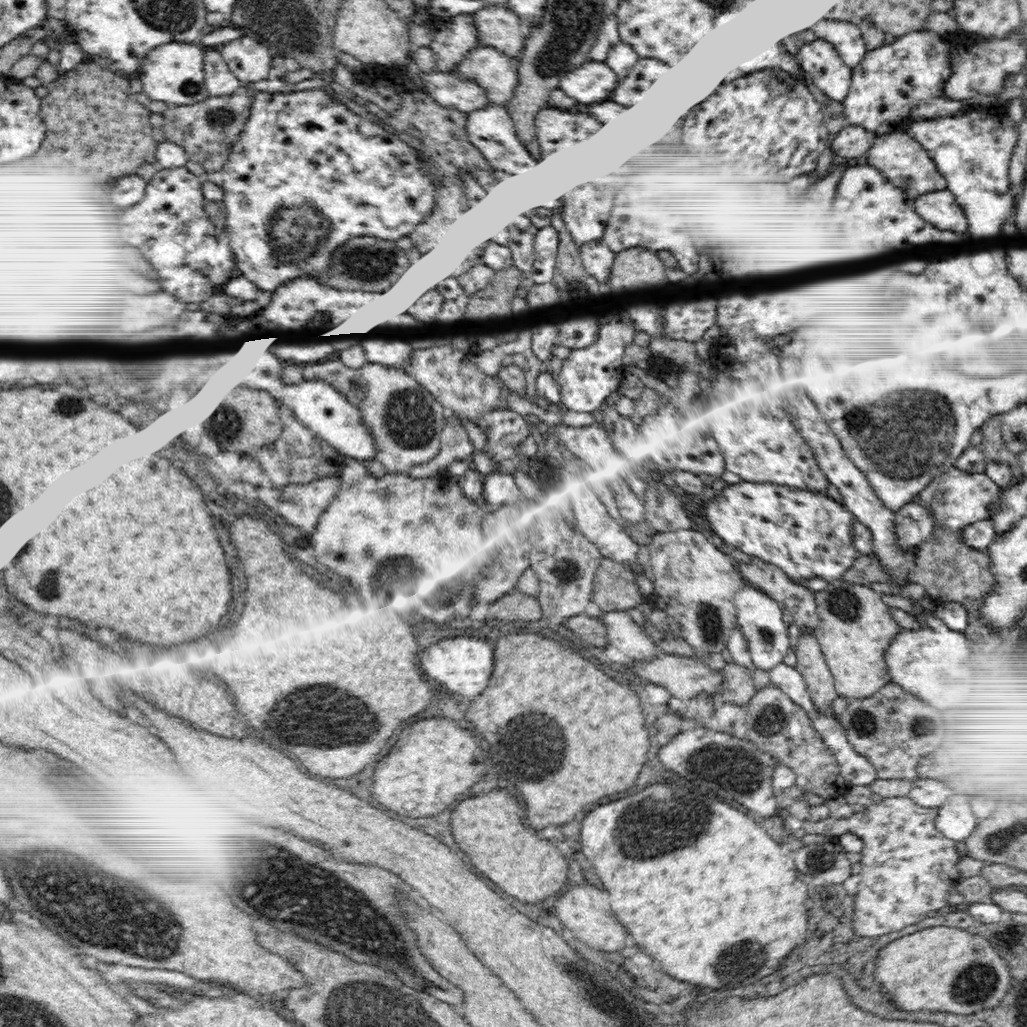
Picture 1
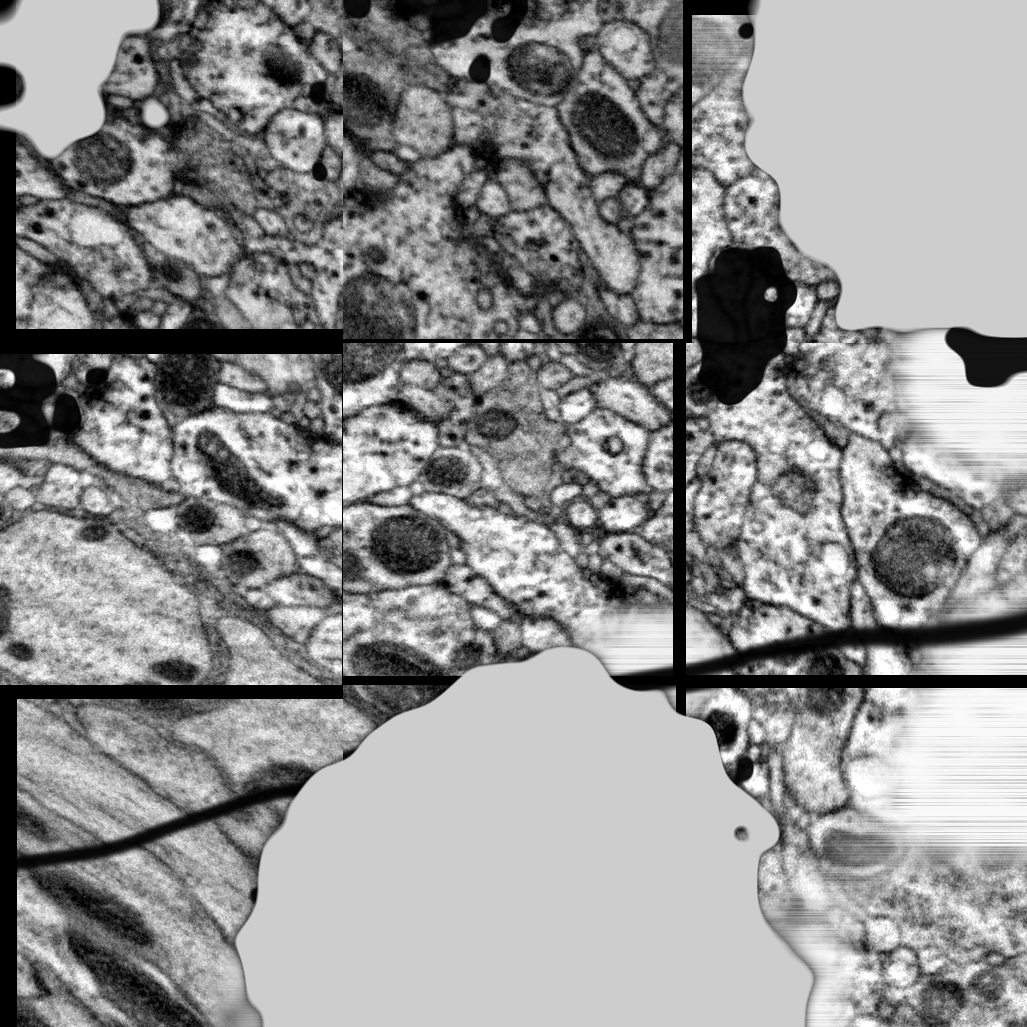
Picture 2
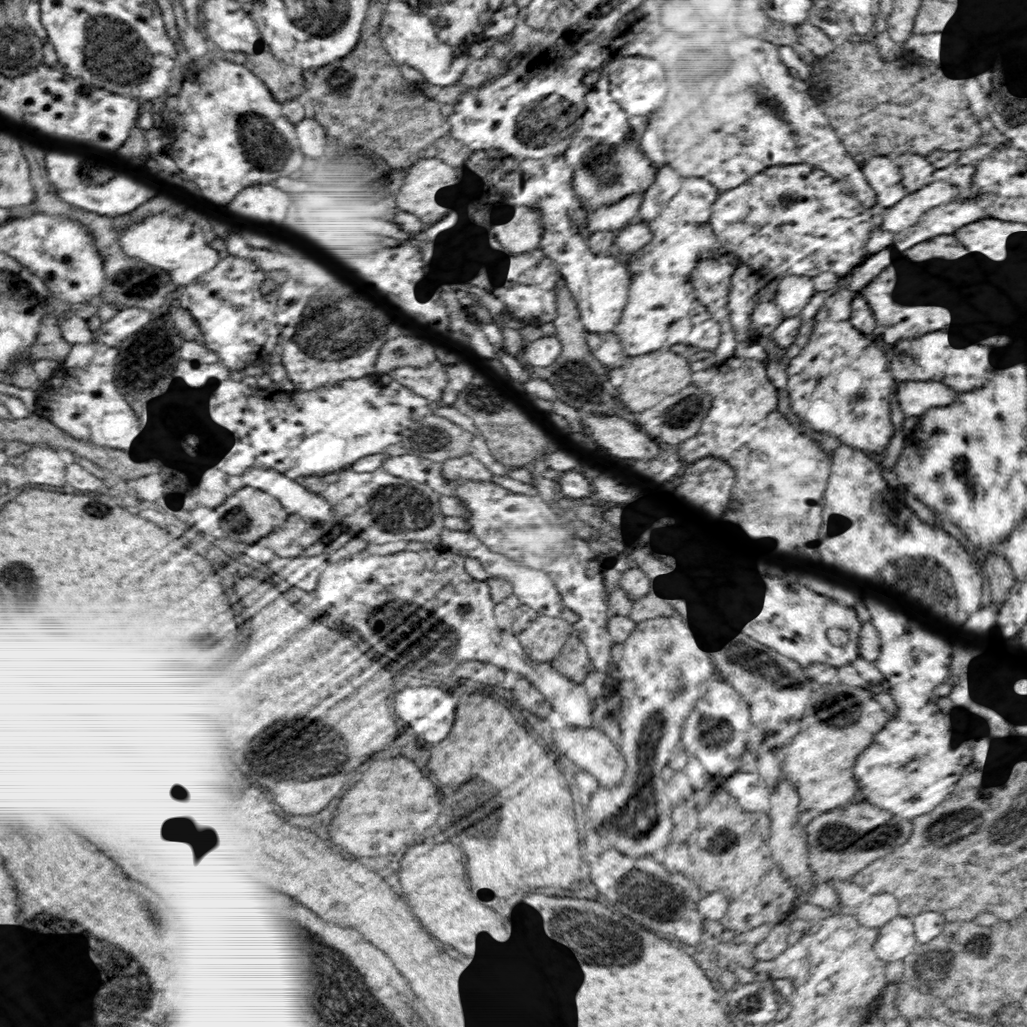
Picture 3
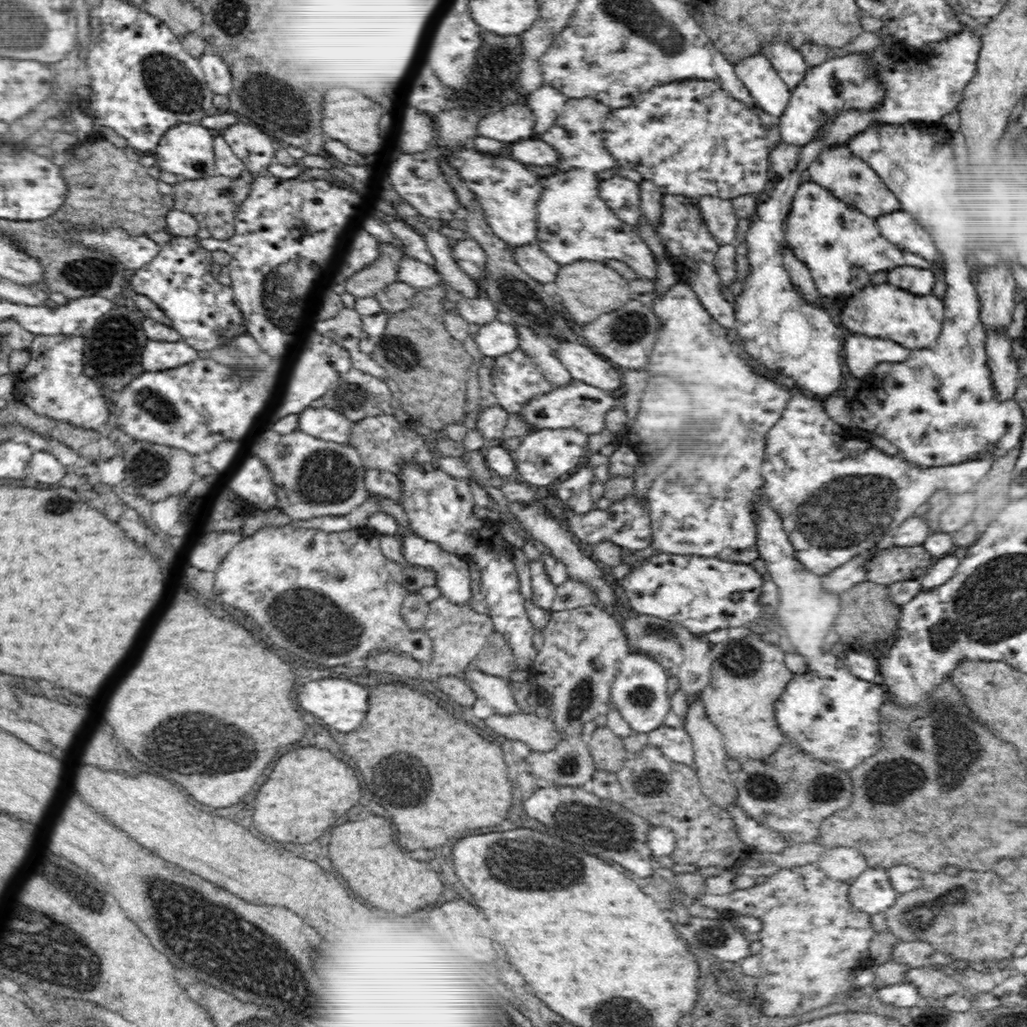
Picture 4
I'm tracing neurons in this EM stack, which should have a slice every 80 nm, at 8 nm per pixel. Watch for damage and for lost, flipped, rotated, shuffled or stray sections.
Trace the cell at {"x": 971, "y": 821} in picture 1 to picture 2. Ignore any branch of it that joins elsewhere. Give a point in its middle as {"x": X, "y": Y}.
{"x": 902, "y": 969}

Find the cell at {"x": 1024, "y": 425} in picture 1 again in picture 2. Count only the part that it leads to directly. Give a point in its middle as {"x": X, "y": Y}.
{"x": 1015, "y": 562}

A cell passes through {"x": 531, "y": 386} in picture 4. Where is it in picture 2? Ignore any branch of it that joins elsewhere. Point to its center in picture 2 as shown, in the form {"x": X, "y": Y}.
{"x": 619, "y": 474}

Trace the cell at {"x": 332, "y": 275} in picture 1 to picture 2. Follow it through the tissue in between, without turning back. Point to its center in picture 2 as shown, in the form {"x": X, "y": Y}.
{"x": 426, "y": 375}

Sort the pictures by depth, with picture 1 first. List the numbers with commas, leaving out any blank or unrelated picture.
1, 4, 3, 2

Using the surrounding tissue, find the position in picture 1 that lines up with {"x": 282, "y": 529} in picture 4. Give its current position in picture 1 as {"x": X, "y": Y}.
{"x": 367, "y": 479}

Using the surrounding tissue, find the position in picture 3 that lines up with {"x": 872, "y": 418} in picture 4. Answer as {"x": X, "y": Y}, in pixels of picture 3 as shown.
{"x": 920, "y": 474}

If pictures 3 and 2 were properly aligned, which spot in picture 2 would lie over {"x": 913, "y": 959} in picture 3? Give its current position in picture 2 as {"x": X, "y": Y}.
{"x": 922, "y": 991}

